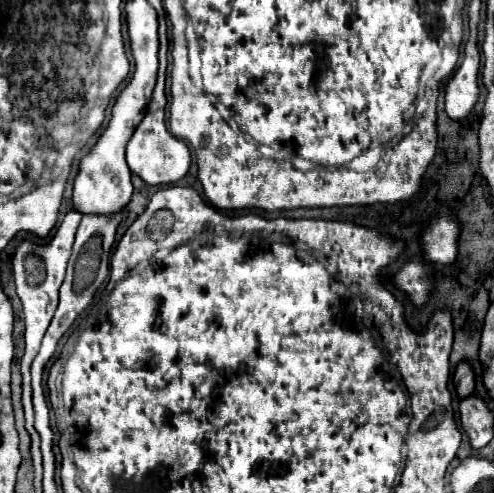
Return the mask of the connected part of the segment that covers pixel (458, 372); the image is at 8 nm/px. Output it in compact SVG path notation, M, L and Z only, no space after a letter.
M461 362L455 368L453 384L455 384L455 390L457 390L459 398L467 398L467 396L473 394L473 390L475 390L475 376L473 376L473 370L471 370L471 366L467 362Z

